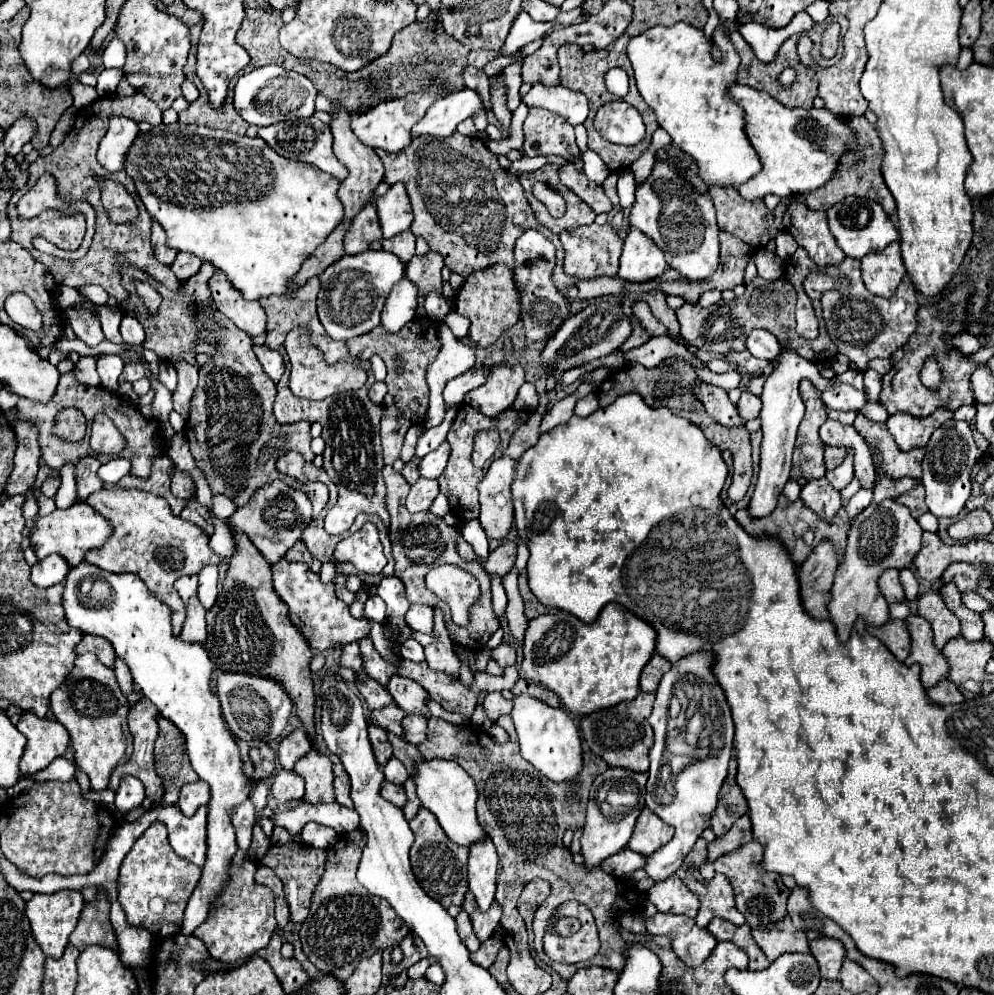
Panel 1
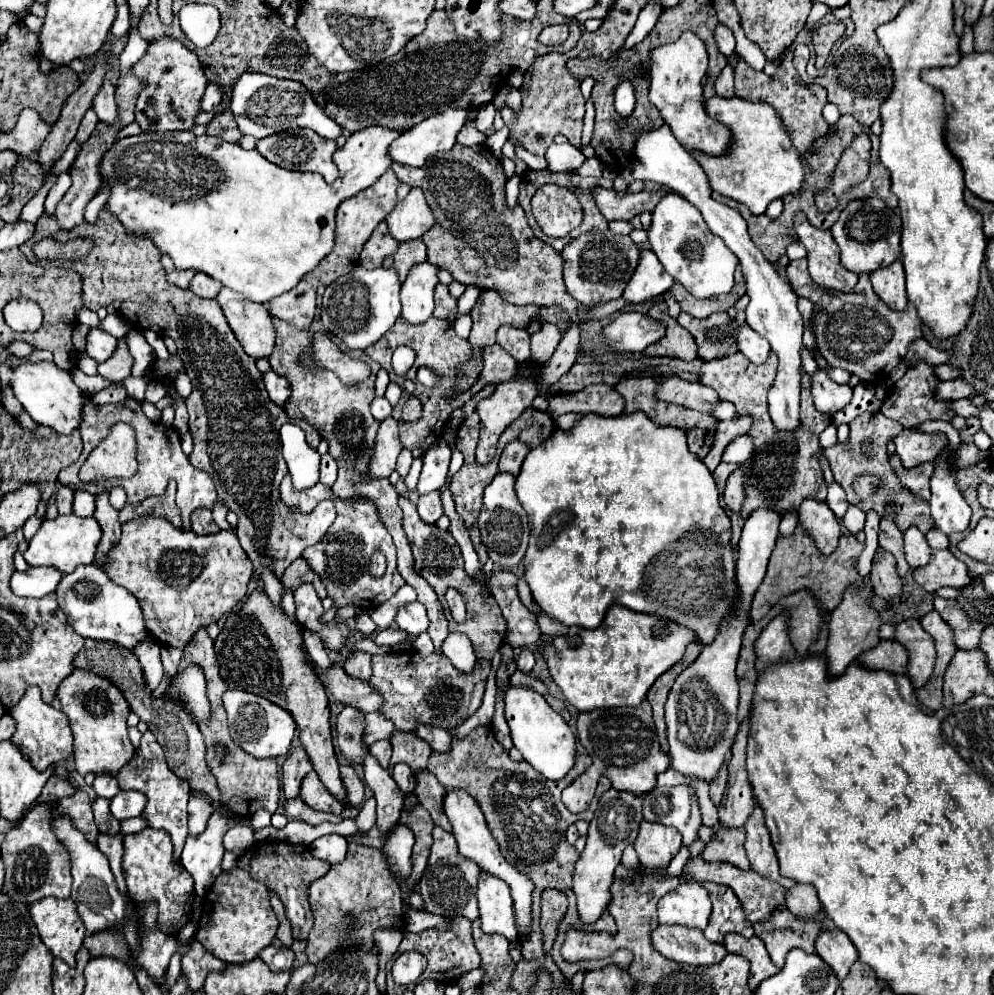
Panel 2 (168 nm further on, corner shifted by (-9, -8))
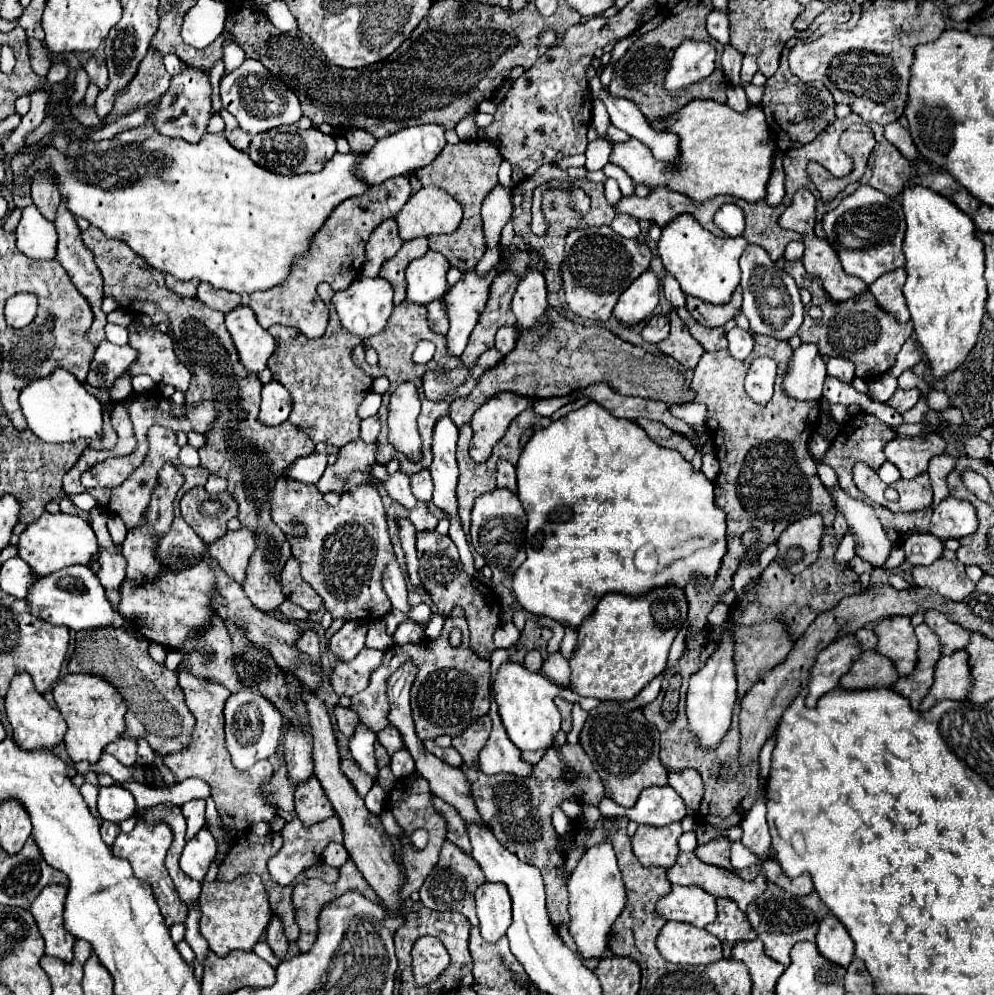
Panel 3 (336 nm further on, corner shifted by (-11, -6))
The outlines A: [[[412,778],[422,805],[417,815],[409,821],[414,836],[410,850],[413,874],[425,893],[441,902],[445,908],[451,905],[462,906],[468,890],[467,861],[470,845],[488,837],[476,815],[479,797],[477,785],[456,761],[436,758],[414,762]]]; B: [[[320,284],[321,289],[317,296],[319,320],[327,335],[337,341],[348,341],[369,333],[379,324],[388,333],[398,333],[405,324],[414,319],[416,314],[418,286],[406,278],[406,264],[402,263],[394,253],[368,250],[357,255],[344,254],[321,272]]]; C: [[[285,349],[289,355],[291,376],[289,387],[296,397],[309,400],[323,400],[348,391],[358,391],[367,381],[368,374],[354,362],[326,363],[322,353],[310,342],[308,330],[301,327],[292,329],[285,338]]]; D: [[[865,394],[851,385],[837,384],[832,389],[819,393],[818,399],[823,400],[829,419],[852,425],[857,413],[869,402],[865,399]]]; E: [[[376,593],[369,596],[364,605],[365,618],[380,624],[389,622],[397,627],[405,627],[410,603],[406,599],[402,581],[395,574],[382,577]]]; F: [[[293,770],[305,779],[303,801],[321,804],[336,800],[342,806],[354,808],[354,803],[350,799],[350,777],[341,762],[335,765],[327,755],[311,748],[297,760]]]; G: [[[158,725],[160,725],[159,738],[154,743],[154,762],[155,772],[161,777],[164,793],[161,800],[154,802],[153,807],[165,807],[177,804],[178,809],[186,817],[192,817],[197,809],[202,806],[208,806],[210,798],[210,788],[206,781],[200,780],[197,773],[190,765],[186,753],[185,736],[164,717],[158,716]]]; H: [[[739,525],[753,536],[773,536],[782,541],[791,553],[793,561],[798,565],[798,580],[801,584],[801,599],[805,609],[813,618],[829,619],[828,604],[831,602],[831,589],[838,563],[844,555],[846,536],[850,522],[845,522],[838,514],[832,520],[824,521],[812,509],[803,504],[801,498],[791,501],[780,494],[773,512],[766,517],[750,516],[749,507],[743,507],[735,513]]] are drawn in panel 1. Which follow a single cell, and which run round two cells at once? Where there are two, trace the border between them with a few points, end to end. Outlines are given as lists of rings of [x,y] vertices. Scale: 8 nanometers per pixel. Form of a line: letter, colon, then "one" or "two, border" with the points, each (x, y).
A: two, border (422, 805), (432, 814), (444, 833), (451, 840), (458, 844), (466, 845), (469, 848)
B: two, border (405, 278), (389, 293), (379, 315), (380, 323)
C: one
D: two, border (826, 408), (855, 410), (857, 412)
E: two, border (375, 594), (384, 601), (386, 621)
F: two, border (334, 764), (331, 771), (333, 775), (333, 791), (336, 799)
G: two, border (199, 780), (187, 782), (180, 789), (178, 801), (175, 803)
H: two, border (839, 560), (832, 543), (827, 538), (824, 538), (812, 549), (800, 566)

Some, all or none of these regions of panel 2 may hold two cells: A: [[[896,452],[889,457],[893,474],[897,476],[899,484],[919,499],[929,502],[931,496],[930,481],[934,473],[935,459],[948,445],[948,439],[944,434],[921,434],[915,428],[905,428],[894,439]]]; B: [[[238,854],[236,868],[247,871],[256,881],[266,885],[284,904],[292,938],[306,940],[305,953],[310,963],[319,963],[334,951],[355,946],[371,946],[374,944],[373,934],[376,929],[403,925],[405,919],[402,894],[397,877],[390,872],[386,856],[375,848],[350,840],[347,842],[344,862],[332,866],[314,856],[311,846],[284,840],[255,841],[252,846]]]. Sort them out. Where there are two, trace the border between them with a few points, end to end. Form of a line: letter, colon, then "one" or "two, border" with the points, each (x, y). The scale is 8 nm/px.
A: two, border (894, 454), (905, 468), (911, 468), (921, 462), (932, 462)
B: two, border (331, 866), (306, 889), (306, 896), (312, 913), (312, 925), (306, 940)

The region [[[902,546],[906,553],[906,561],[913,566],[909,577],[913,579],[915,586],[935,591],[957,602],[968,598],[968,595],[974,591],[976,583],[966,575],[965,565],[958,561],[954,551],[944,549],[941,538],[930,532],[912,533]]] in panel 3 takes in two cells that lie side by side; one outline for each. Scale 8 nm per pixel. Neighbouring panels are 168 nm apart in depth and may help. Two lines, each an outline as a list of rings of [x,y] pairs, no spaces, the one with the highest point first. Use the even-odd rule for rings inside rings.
[[[930,532],[912,533],[902,546],[912,566],[932,565],[945,551],[943,540]]]
[[[945,549],[932,565],[913,566],[909,577],[913,579],[915,586],[935,591],[945,598],[959,602],[968,598],[976,585],[966,575],[964,567],[954,551]]]

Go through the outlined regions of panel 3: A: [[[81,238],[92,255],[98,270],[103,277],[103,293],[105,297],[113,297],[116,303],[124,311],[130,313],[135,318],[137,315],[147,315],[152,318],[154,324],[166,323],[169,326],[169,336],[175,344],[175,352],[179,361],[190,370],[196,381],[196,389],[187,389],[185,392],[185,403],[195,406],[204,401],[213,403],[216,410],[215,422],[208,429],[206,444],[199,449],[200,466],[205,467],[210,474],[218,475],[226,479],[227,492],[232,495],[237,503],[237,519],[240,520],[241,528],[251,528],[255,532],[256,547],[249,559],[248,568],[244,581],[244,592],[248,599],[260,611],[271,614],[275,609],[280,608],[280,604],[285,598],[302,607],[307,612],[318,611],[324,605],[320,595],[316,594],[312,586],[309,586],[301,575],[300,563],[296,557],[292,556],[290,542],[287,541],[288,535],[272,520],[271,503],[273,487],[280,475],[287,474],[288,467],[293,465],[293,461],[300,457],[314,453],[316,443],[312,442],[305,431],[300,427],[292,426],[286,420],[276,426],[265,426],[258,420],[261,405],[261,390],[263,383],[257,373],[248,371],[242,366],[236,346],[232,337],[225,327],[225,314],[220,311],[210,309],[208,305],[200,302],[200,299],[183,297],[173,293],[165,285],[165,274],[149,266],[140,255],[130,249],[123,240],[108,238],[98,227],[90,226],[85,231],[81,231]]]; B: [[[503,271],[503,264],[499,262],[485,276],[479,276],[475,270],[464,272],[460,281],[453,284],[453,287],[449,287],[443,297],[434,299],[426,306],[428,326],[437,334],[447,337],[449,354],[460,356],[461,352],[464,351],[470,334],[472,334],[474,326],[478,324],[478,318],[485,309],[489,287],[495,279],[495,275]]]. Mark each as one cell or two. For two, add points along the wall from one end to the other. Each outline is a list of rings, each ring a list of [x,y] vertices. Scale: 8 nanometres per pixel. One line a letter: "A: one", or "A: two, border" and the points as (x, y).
A: two, border (291, 556), (286, 560), (279, 572), (280, 589), (285, 597)
B: two, border (443, 297), (448, 320), (448, 330), (445, 335)

